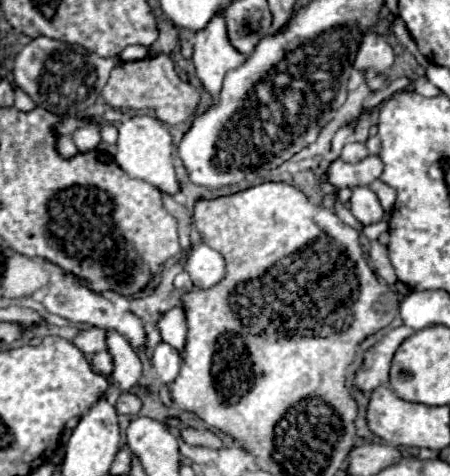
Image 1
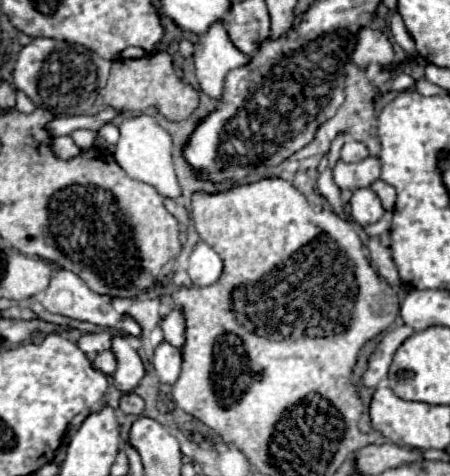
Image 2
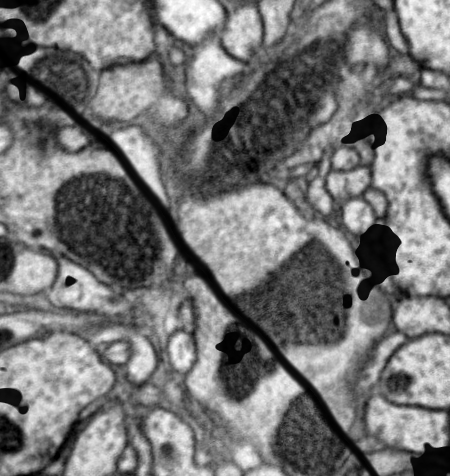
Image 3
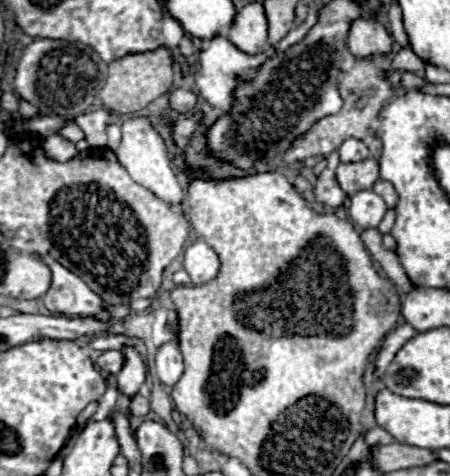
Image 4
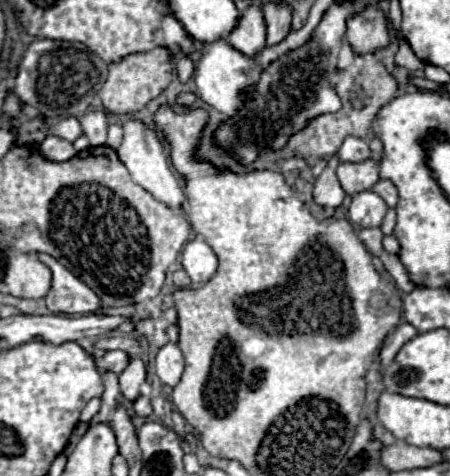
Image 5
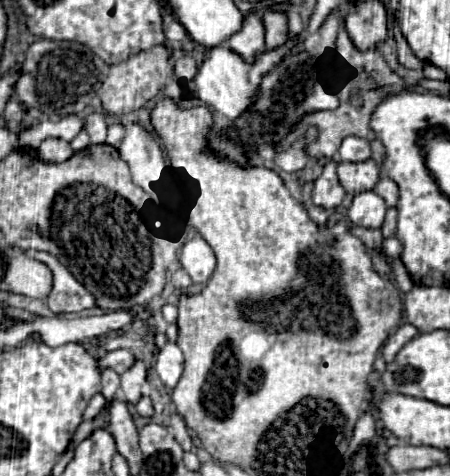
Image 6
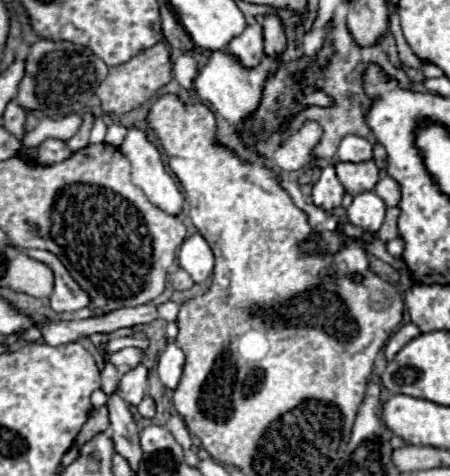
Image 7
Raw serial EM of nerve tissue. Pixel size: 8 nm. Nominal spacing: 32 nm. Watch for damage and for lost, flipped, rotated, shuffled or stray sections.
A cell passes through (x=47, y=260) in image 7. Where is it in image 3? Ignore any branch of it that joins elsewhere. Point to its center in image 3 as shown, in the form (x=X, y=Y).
(x=76, y=289)

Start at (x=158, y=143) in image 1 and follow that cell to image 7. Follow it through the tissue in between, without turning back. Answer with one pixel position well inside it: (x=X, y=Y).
(x=149, y=174)

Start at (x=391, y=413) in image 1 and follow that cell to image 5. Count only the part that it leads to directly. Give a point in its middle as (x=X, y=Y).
(x=414, y=421)

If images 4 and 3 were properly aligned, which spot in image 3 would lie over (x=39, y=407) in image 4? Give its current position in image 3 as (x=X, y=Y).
(x=42, y=404)

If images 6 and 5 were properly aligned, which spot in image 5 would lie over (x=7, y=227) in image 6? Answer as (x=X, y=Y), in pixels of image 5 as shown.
(x=7, y=227)

